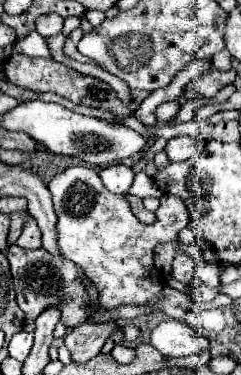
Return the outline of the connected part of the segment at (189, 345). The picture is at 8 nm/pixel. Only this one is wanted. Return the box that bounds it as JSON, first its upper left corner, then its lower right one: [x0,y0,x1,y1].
[150,320,208,358]

